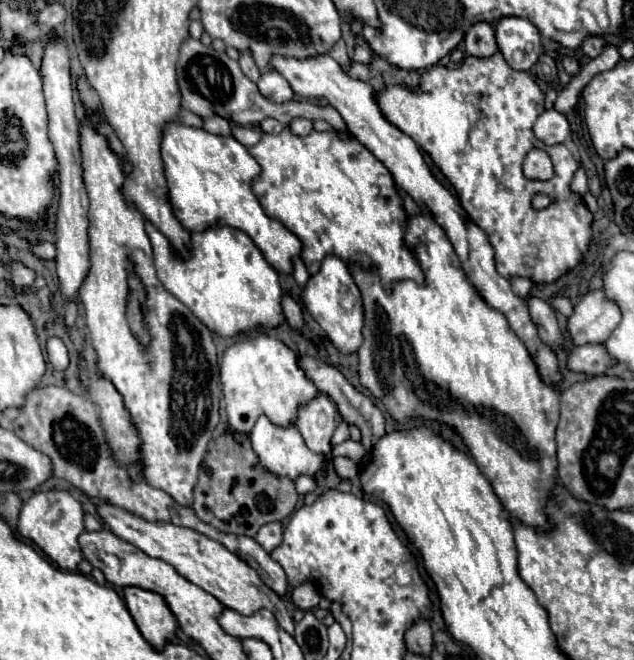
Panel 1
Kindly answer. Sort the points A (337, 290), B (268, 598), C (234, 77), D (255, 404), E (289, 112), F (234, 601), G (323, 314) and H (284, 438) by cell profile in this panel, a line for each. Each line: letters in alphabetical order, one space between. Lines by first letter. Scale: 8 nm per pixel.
A G
B F
C E
D
H

